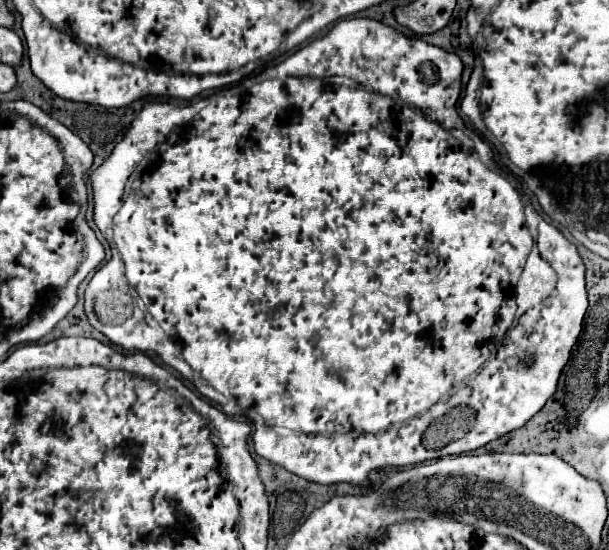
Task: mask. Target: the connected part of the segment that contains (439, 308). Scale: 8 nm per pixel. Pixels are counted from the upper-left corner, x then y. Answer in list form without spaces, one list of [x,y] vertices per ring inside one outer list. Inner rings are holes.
[[[346,18],[346,20],[340,20],[340,22],[336,22],[336,24],[334,24],[334,26],[332,26],[332,28],[330,28],[330,30],[328,30],[328,34],[324,34],[324,36],[320,36],[320,38],[316,38],[316,40],[314,40],[314,42],[310,42],[310,44],[306,44],[306,46],[302,46],[302,48],[300,48],[300,50],[298,50],[298,52],[294,52],[294,54],[292,54],[292,56],[290,56],[290,58],[286,58],[286,60],[284,60],[284,61],[283,61],[283,62],[282,62],[282,63],[280,63],[280,64],[278,64],[278,65],[276,65],[276,66],[272,66],[272,67],[268,67],[268,68],[266,68],[266,69],[264,69],[264,70],[262,70],[262,71],[261,71],[261,72],[260,72],[260,73],[258,73],[258,74],[257,74],[257,75],[256,75],[256,74],[254,74],[254,75],[251,75],[251,76],[249,76],[249,77],[247,77],[247,78],[246,78],[246,79],[244,79],[244,80],[243,80],[243,81],[242,81],[242,86],[230,86],[230,88],[224,88],[224,90],[218,90],[218,92],[216,92],[216,94],[212,94],[212,96],[210,96],[210,97],[207,97],[207,98],[203,98],[203,99],[199,99],[199,100],[198,100],[198,101],[196,101],[196,102],[195,102],[195,103],[194,103],[194,104],[193,104],[193,103],[190,103],[190,104],[188,104],[188,105],[187,105],[187,106],[185,106],[185,105],[182,105],[182,106],[178,106],[178,104],[172,104],[172,102],[160,102],[160,101],[154,101],[154,100],[152,100],[152,101],[149,101],[149,102],[146,102],[146,104],[144,104],[144,108],[142,108],[142,110],[140,110],[140,112],[138,112],[138,116],[136,116],[136,118],[134,118],[134,122],[132,122],[132,126],[130,126],[130,128],[128,128],[128,130],[126,130],[126,134],[124,134],[124,138],[122,138],[122,142],[118,142],[118,144],[117,144],[117,145],[116,145],[116,146],[114,146],[114,150],[112,150],[112,154],[110,154],[110,156],[108,156],[108,158],[106,158],[106,162],[102,162],[102,164],[100,164],[100,166],[98,166],[98,168],[96,168],[96,170],[94,170],[94,172],[92,172],[92,174],[90,174],[90,176],[88,176],[88,180],[90,180],[90,184],[92,184],[92,192],[94,192],[94,224],[96,224],[96,226],[98,226],[98,228],[100,228],[100,232],[102,232],[102,236],[104,236],[104,238],[106,238],[106,240],[108,240],[108,242],[109,242],[109,244],[110,244],[110,247],[111,247],[111,251],[112,251],[112,258],[111,258],[111,260],[110,260],[110,261],[108,261],[108,262],[107,262],[107,263],[106,263],[106,264],[105,264],[105,265],[103,265],[103,266],[102,266],[102,267],[101,267],[101,268],[100,268],[100,269],[98,269],[98,270],[97,270],[97,272],[96,272],[96,273],[95,273],[95,274],[94,274],[94,276],[92,276],[92,280],[90,280],[90,282],[88,282],[88,288],[86,288],[86,294],[84,294],[84,310],[86,310],[86,316],[87,316],[87,318],[88,318],[88,322],[89,322],[89,323],[90,323],[90,324],[92,324],[92,326],[94,326],[94,328],[96,328],[96,330],[98,330],[98,332],[101,332],[101,333],[102,333],[102,334],[104,334],[104,336],[106,336],[106,338],[108,338],[108,340],[110,340],[110,342],[114,342],[114,344],[118,344],[118,346],[122,346],[122,348],[124,348],[124,350],[130,350],[130,352],[154,352],[154,354],[158,354],[158,356],[160,356],[160,358],[162,358],[162,360],[164,360],[164,363],[165,363],[165,364],[166,364],[166,365],[167,365],[167,366],[169,366],[169,367],[172,367],[172,368],[173,368],[173,369],[174,369],[174,370],[176,370],[176,371],[177,371],[177,373],[178,373],[178,374],[179,374],[179,375],[180,375],[180,374],[182,374],[182,376],[184,376],[184,378],[186,378],[186,380],[190,380],[190,382],[192,382],[192,384],[194,384],[194,386],[196,386],[196,388],[198,388],[198,392],[200,392],[200,394],[202,394],[202,396],[206,396],[206,398],[208,398],[208,400],[214,400],[214,402],[216,402],[216,404],[218,404],[218,405],[219,405],[219,406],[222,406],[222,411],[223,411],[223,412],[226,412],[226,414],[240,414],[240,416],[242,416],[242,414],[244,414],[244,413],[246,413],[246,412],[248,412],[248,411],[249,411],[249,410],[250,410],[250,408],[256,408],[256,410],[258,410],[258,414],[262,414],[262,416],[258,416],[258,414],[256,414],[256,412],[254,412],[254,410],[250,410],[250,414],[244,414],[244,418],[250,418],[250,420],[252,420],[252,422],[254,422],[254,428],[256,428],[256,432],[254,432],[254,446],[256,446],[256,454],[258,454],[258,456],[262,456],[262,458],[266,458],[266,460],[270,460],[270,462],[272,462],[272,464],[280,464],[280,466],[284,466],[284,468],[286,468],[286,470],[288,470],[288,472],[292,472],[292,474],[296,474],[296,476],[300,476],[300,478],[306,478],[306,480],[310,480],[310,482],[316,482],[316,484],[326,484],[326,486],[328,486],[328,484],[338,484],[338,482],[348,482],[348,484],[354,484],[354,486],[362,486],[362,488],[366,488],[366,486],[370,486],[370,472],[372,472],[372,470],[382,470],[382,468],[388,468],[388,466],[396,466],[396,468],[400,468],[400,466],[414,466],[414,464],[420,464],[420,462],[424,462],[424,460],[434,460],[434,458],[442,458],[442,456],[450,456],[450,454],[462,454],[462,452],[472,452],[472,450],[478,450],[478,448],[482,448],[482,446],[486,446],[486,444],[488,444],[488,442],[492,442],[492,440],[496,440],[496,438],[502,438],[502,436],[504,436],[504,434],[508,434],[508,432],[512,432],[512,430],[516,430],[516,428],[522,428],[522,426],[524,426],[524,424],[526,424],[526,422],[528,422],[528,420],[530,420],[530,418],[532,418],[532,416],[534,416],[534,414],[536,414],[536,412],[538,412],[538,410],[540,410],[540,408],[542,408],[542,406],[544,406],[544,404],[546,404],[546,400],[548,400],[548,398],[550,398],[550,396],[552,396],[552,394],[554,394],[554,392],[556,392],[556,390],[557,390],[557,384],[558,384],[558,379],[559,379],[559,378],[560,378],[560,375],[561,375],[561,373],[562,373],[562,370],[563,370],[563,368],[564,368],[564,366],[565,366],[565,365],[566,365],[566,364],[567,364],[567,362],[568,362],[568,360],[569,360],[569,358],[570,358],[570,356],[571,356],[571,353],[572,353],[572,350],[573,350],[573,349],[574,349],[574,347],[575,347],[575,346],[576,346],[576,344],[577,344],[577,342],[578,342],[578,340],[579,340],[579,337],[580,337],[580,333],[581,333],[581,332],[582,332],[582,329],[583,329],[583,320],[584,320],[584,315],[585,315],[585,313],[586,313],[586,311],[587,311],[587,308],[588,308],[588,306],[589,306],[589,303],[588,303],[588,296],[587,296],[587,291],[586,291],[586,284],[585,284],[585,266],[584,266],[584,262],[582,262],[582,258],[580,258],[580,254],[578,254],[578,250],[576,250],[576,246],[574,246],[574,244],[572,244],[572,242],[568,242],[568,240],[566,240],[566,238],[564,238],[564,234],[562,234],[562,232],[560,232],[560,230],[556,230],[556,228],[554,228],[554,226],[552,226],[552,224],[548,224],[548,222],[544,222],[544,220],[542,220],[542,222],[540,222],[540,226],[538,226],[538,230],[540,230],[540,238],[538,238],[538,239],[537,239],[537,240],[536,240],[536,243],[535,243],[535,240],[534,240],[534,238],[533,238],[533,237],[532,237],[532,234],[530,234],[530,231],[535,231],[535,230],[537,230],[537,227],[531,227],[531,226],[529,226],[529,225],[528,225],[528,223],[527,223],[527,222],[526,222],[526,216],[524,216],[524,215],[525,215],[525,210],[528,210],[528,205],[532,205],[532,204],[531,204],[531,202],[530,202],[530,200],[529,200],[529,197],[528,197],[528,196],[527,196],[527,195],[526,195],[526,194],[525,194],[525,193],[524,193],[524,192],[523,192],[523,190],[522,190],[522,187],[521,187],[521,185],[520,185],[520,183],[519,183],[519,182],[518,182],[518,181],[517,181],[517,180],[516,180],[516,179],[515,179],[515,178],[514,178],[514,176],[512,176],[512,175],[511,175],[511,174],[509,174],[509,173],[506,173],[506,172],[504,172],[504,171],[503,171],[503,170],[501,170],[501,169],[500,169],[500,168],[499,168],[499,166],[498,166],[498,165],[497,165],[497,163],[496,163],[496,162],[495,162],[495,161],[493,161],[493,156],[494,156],[494,154],[493,154],[493,151],[492,151],[492,149],[491,149],[491,147],[490,147],[490,146],[489,146],[489,145],[488,145],[488,144],[487,144],[487,143],[486,143],[486,142],[484,142],[484,141],[483,141],[483,140],[481,140],[481,139],[480,139],[480,136],[479,136],[479,135],[478,135],[478,134],[476,134],[476,133],[474,133],[474,130],[473,130],[473,129],[471,129],[471,128],[467,128],[467,127],[466,127],[466,126],[464,126],[464,122],[462,122],[462,118],[460,118],[460,116],[458,116],[458,112],[456,112],[456,102],[458,102],[458,96],[460,96],[460,86],[462,86],[462,70],[464,70],[464,64],[462,64],[462,60],[460,60],[460,58],[458,58],[458,56],[456,56],[456,54],[452,54],[452,52],[446,52],[446,50],[442,50],[442,48],[438,48],[438,46],[432,46],[432,44],[428,44],[428,42],[424,42],[424,40],[422,40],[422,38],[418,38],[418,36],[406,36],[406,34],[402,34],[402,32],[398,32],[398,30],[394,30],[394,28],[390,28],[390,26],[386,26],[386,24],[382,24],[382,22],[378,22],[378,20],[374,20],[374,18]],[[254,138],[258,138],[258,146],[262,146],[262,150],[254,150]],[[534,250],[536,250],[536,252],[538,252],[538,256],[540,256],[540,258],[544,258],[544,260],[546,260],[546,262],[548,262],[548,264],[550,264],[550,268],[552,268],[552,270],[554,270],[554,271],[555,271],[555,272],[556,272],[556,274],[558,274],[558,280],[557,280],[557,281],[556,281],[556,287],[555,287],[555,288],[554,288],[554,290],[553,290],[553,291],[552,291],[552,292],[551,292],[551,294],[550,294],[550,298],[546,298],[546,300],[544,300],[544,302],[542,302],[542,304],[536,304],[536,306],[532,306],[532,308],[534,308],[534,310],[529,310],[529,309],[531,309],[531,308],[528,308],[528,310],[524,310],[524,312],[520,312],[520,306],[518,306],[518,302],[516,302],[516,288],[518,288],[518,282],[520,282],[520,278],[522,278],[522,274],[526,274],[526,264],[528,264],[528,262],[530,262],[530,256],[532,256],[532,252],[534,252]],[[472,372],[474,372],[474,374],[476,374],[476,376],[474,376],[474,378],[470,378],[470,380],[464,380],[464,378],[466,378],[466,376],[470,376],[470,374],[472,374]],[[438,420],[440,420],[440,422],[442,422],[442,424],[440,424],[440,432],[442,432],[442,436],[446,436],[446,440],[444,440],[444,446],[440,446],[440,448],[436,448],[436,450],[434,450],[434,448],[426,448],[426,446],[424,446],[424,444],[422,444],[422,440],[424,440],[424,434],[428,434],[428,432],[426,432],[426,430],[430,430],[430,428],[432,428],[432,426],[436,426],[436,422],[438,422]]]

